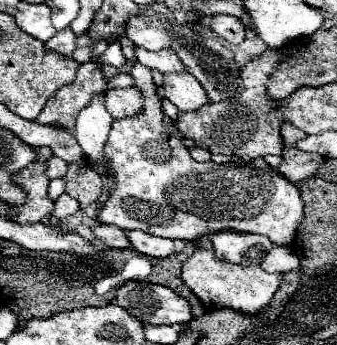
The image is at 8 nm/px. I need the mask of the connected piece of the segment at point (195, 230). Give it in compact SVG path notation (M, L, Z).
M134 64L130 76L134 78L134 86L142 90L142 96L144 96L144 108L142 108L142 114L136 114L134 118L122 118L122 120L114 120L112 122L112 130L110 130L110 136L106 140L106 146L104 146L104 164L98 164L98 162L88 162L88 166L94 170L94 172L108 172L108 176L112 176L116 182L114 182L114 188L108 190L108 198L106 202L96 210L96 220L98 222L104 222L104 224L114 224L122 230L142 230L142 232L148 232L148 234L154 234L154 236L162 236L162 238L178 238L178 240L196 240L198 236L206 236L210 232L222 232L222 230L236 230L236 232L254 232L254 234L264 234L268 236L272 242L292 242L292 234L298 234L298 224L302 222L302 200L300 200L300 194L296 190L296 186L286 180L282 174L278 174L276 168L268 166L262 158L256 158L248 164L244 162L228 162L228 164L200 164L196 160L192 160L192 156L188 154L188 148L180 142L180 136L178 134L168 134L168 130L162 126L162 108L160 108L160 98L156 94L156 86L152 82L152 76L150 76L150 70L142 64Z

